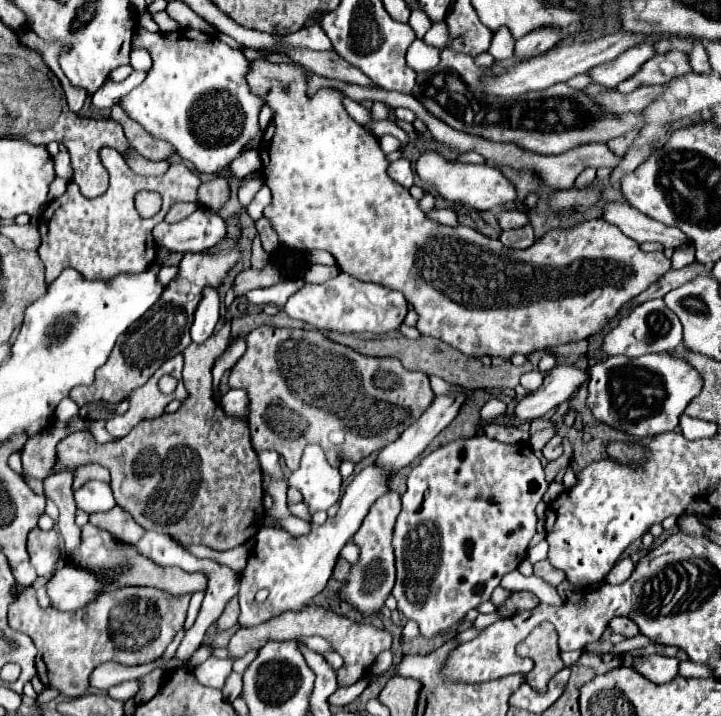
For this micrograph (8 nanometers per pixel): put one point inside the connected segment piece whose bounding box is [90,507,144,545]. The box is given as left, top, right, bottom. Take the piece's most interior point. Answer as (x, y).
(118, 523)

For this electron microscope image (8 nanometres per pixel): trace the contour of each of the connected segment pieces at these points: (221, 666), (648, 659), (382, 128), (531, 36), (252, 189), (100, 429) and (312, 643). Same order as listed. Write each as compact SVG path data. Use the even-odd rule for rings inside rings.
M210 657L194 669L194 675L200 685L222 689L230 671L232 671L232 659Z
M642 655L634 659L632 669L652 683L668 683L678 675L678 659L662 655Z
M370 121L364 127L368 131L372 131L374 135L378 135L378 139L384 137L384 135L394 135L394 137L398 137L402 141L402 145L406 145L410 141L410 137L396 123L390 123L390 121Z
M548 27L540 29L540 31L532 31L532 33L528 33L528 35L524 35L522 39L516 41L514 57L516 59L530 59L530 57L544 55L558 41L560 41L560 35L556 31L552 31L552 29L548 29Z
M262 177L257 179L250 179L241 184L238 190L238 199L240 203L246 207L246 201L250 199L250 197L254 197L254 193L260 189L260 185L263 185L264 181Z
M104 419L94 421L94 427L92 427L92 435L94 435L94 439L96 439L98 443L110 443L110 441L116 441L112 435L108 435L108 433L106 433L104 423L106 423Z
M318 636L300 638L298 643L303 643L307 647L310 647L312 651L316 651L316 653L321 655L333 651L331 644Z

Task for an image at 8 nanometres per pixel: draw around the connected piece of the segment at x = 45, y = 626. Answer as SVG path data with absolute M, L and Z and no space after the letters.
M28 587L10 605L8 621L12 629L26 633L36 645L38 649L36 669L44 687L58 689L60 695L66 695L72 699L72 697L82 697L86 693L86 689L90 687L88 683L90 673L102 663L116 661L122 665L144 665L158 659L166 651L166 647L172 643L174 635L182 629L188 601L190 601L190 595L172 595L172 599L168 599L166 591L160 591L154 587L122 587L122 589L108 591L106 595L100 595L96 601L92 601L84 609L58 611L54 607L42 609L36 601L36 593L32 591L32 587Z

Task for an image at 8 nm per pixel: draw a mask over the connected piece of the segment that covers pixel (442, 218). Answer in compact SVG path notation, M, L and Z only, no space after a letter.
M432 209L426 215L432 217L432 219L436 219L436 223L440 223L440 225L448 225L448 227L450 225L458 225L456 211L452 211L452 209Z

